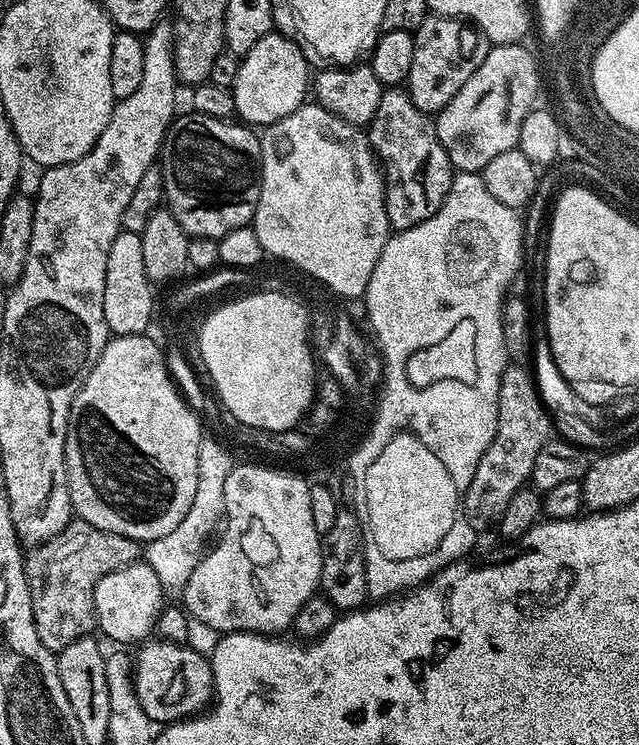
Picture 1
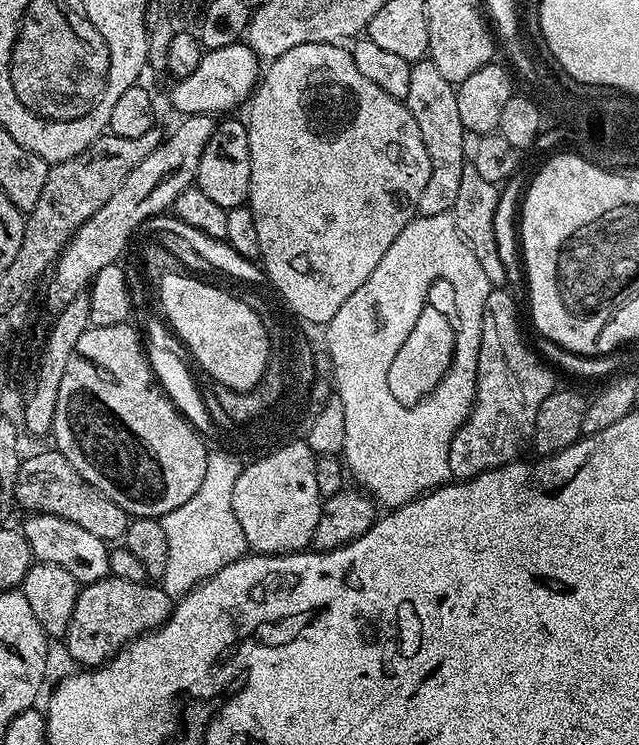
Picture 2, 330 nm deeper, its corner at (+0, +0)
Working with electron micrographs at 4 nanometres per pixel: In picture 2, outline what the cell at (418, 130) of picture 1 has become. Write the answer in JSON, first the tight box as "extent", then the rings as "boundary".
{"extent":[406,58,466,215],"boundary":[[[431,58],[417,60],[412,64],[410,94],[406,103],[410,114],[414,114],[414,122],[418,122],[422,142],[426,142],[426,154],[430,154],[430,182],[426,182],[426,190],[422,190],[419,215],[451,212],[454,198],[458,198],[458,186],[462,186],[462,170],[466,163],[466,133],[462,118],[458,118],[456,88],[446,78],[442,78],[442,73],[438,66],[434,66]]]}

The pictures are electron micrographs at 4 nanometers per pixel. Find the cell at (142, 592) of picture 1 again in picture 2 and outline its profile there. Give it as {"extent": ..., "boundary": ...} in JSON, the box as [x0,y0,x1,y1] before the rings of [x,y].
{"extent":[22,512,110,586],"boundary":[[[49,512],[28,514],[23,518],[25,519],[24,524],[22,523],[24,537],[33,557],[39,563],[62,566],[62,570],[70,570],[70,574],[74,574],[77,584],[81,586],[98,582],[109,576],[110,548],[102,538],[89,534],[87,530],[82,530],[82,526],[74,522],[66,522],[66,518],[58,518]]]}

